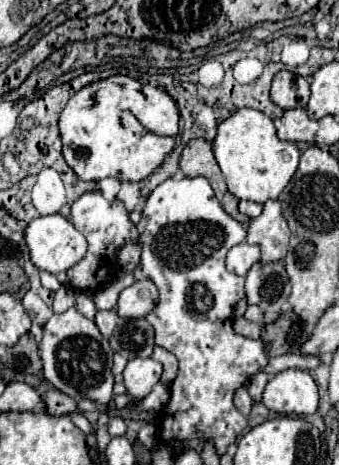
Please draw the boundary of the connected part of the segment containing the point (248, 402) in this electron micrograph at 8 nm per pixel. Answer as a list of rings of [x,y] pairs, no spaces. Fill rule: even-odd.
[[[243,386],[235,392],[234,405],[243,415],[249,413],[252,407],[252,399],[248,393],[247,387]]]

